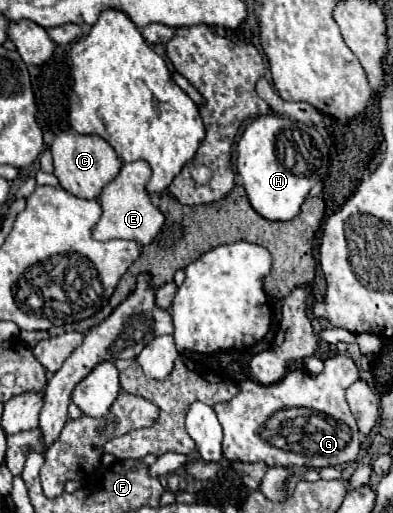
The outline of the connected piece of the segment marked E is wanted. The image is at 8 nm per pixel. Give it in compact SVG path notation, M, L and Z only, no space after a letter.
M137 160L131 164L123 164L121 172L111 180L99 194L99 204L103 214L93 228L93 238L107 242L107 240L135 240L137 244L149 244L163 226L163 214L151 204L149 194L145 192L145 184L151 176L151 168L147 162Z

